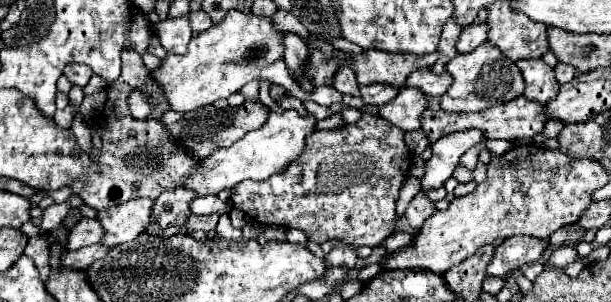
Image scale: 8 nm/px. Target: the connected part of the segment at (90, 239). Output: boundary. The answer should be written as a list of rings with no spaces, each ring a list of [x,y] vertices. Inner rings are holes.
[[[82,218],[74,228],[72,234],[68,236],[68,244],[66,250],[76,250],[82,246],[90,246],[94,242],[102,242],[104,238],[102,232],[102,224],[98,224],[96,218]]]

